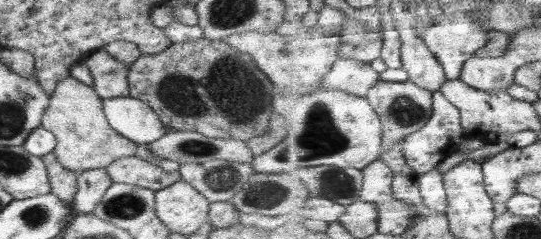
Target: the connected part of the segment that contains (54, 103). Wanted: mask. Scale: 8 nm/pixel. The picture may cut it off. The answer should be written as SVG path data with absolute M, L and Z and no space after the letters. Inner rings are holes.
M70 75L57 83L42 114L41 126L55 135L57 144L53 152L60 164L77 174L94 168L106 168L116 159L134 156L138 146L110 127L102 98L96 91Z

